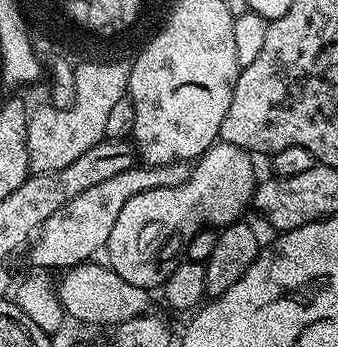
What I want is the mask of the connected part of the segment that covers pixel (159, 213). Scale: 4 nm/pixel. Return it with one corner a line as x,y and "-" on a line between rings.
215,143
202,157
197,158
183,184
175,187
155,187
151,191
143,191
127,199
123,211
119,211
119,219
115,219
115,227
111,227
107,246
109,268
114,269
123,279
127,279
127,283
135,283
135,287
153,291
156,290
156,285
157,288
164,286
173,268
179,264
179,258
184,254
189,240
199,230
232,225
244,214
241,212
245,208
250,208
255,188
253,161
254,158
239,147

